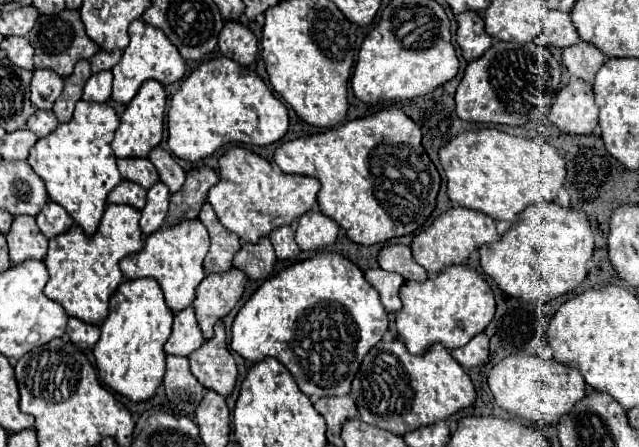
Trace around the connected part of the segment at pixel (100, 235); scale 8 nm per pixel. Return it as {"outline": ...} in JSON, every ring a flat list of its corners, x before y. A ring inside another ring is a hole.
{"outline":[[108,203,104,217,94,235,86,235,80,225,72,225,62,237,52,237,50,249,46,253,46,267,50,271,50,281,44,293,58,301,70,317,78,317,86,323,100,325,108,315,108,299,122,283,122,271,118,267,120,259,138,253,144,245,144,235,140,231,140,211,128,205]]}

